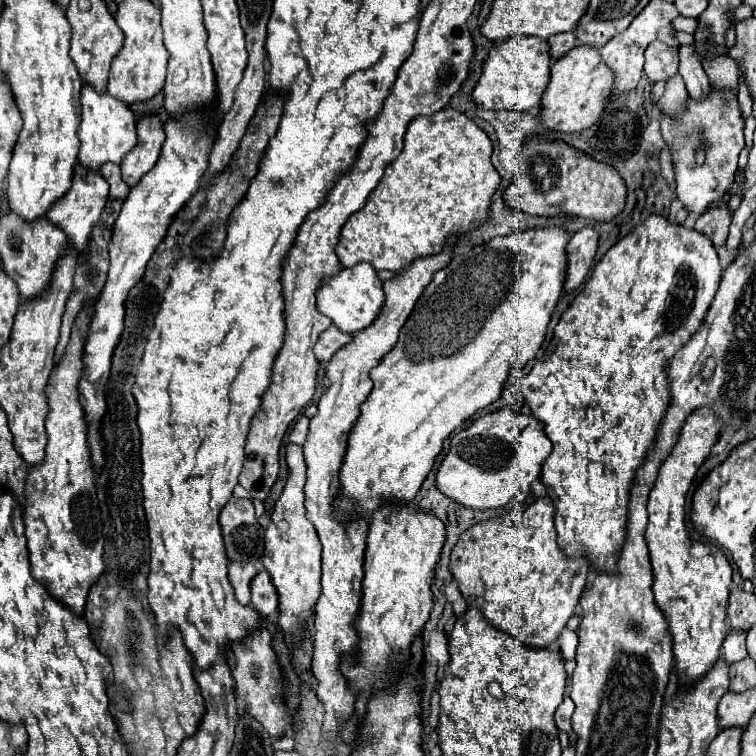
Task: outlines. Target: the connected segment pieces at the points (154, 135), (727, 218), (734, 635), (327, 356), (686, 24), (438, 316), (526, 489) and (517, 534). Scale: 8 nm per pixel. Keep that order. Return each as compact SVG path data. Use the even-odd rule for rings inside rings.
M143 116L137 124L137 146L121 162L121 178L133 188L159 160L165 132L157 116Z
M721 204L721 206L713 206L705 214L701 214L697 218L695 230L701 232L703 236L707 236L713 242L713 246L719 248L727 240L729 224L731 224L731 214L727 210L727 204Z
M731 630L723 642L723 658L731 664L747 656L747 632L745 630Z
M329 326L321 336L319 336L319 342L315 346L315 354L321 362L329 362L333 358L333 354L337 350L341 350L343 346L347 346L349 342L353 340L353 336L337 330L335 326Z
M677 16L677 18L673 20L673 28L675 28L675 30L683 30L683 32L689 32L689 34L693 34L695 24L697 24L695 18L685 18L685 16Z
M543 226L497 236L487 244L457 252L449 266L433 274L433 280L401 328L395 350L371 370L375 386L351 430L341 468L341 492L335 502L341 520L355 512L371 516L385 498L411 502L431 472L433 460L443 450L443 440L457 430L463 420L499 398L503 382L513 368L523 368L535 358L545 340L551 312L563 292L567 274L565 246L569 238L571 234L563 226Z
M501 408L477 418L469 428L453 436L449 454L437 470L437 488L467 508L503 508L515 496L525 500L531 494L531 484L539 478L541 466L549 454L551 442L537 418Z
M537 498L529 504L518 504L509 514L485 520L461 534L459 542L451 550L449 570L459 586L467 608L479 608L483 618L497 630L509 632L521 644L529 648L547 648L555 642L565 628L567 620L573 616L575 606L583 594L589 566L585 562L565 562L557 550L557 532L553 526L553 502L549 498Z

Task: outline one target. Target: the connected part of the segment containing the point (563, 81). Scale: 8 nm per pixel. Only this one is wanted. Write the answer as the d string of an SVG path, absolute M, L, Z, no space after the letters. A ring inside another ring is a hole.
M587 44L575 46L569 54L551 66L551 82L543 94L543 124L559 132L583 132L591 128L609 102L613 82L613 70L601 60L599 48Z

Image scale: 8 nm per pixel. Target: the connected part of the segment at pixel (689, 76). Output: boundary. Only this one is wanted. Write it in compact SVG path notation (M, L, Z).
M679 46L679 58L681 58L679 74L685 80L689 96L693 100L707 98L707 94L711 90L711 84L709 84L709 78L705 74L701 62L697 62L697 58L693 58L693 54L689 54L689 46Z

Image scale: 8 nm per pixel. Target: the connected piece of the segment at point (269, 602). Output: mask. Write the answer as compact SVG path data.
M259 570L251 582L251 604L271 618L279 612L279 596L267 570Z

